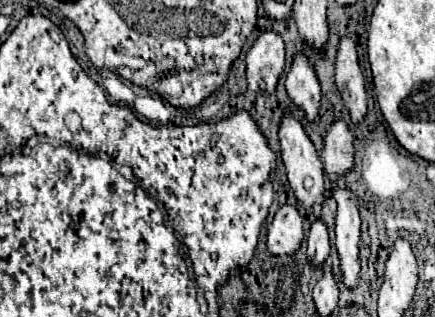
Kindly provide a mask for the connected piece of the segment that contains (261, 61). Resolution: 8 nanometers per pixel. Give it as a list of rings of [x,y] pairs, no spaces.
[[[274,32],[258,36],[256,44],[246,54],[246,80],[252,92],[272,94],[284,70],[284,42]]]

